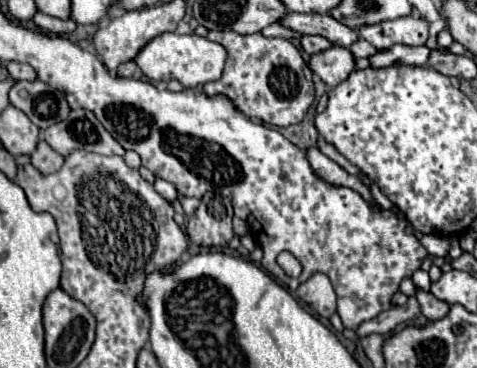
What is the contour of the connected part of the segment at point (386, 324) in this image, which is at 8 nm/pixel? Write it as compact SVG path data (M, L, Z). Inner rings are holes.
M408 297L408 303L402 305L402 307L392 307L388 311L382 311L378 317L374 317L372 321L366 321L362 323L356 333L358 337L366 337L370 333L380 333L380 335L386 335L390 331L394 331L400 323L406 323L410 319L414 319L418 313L418 305L416 305L416 299L414 297Z

